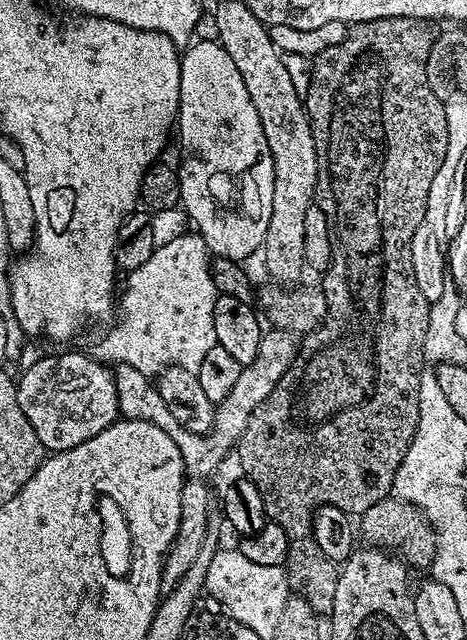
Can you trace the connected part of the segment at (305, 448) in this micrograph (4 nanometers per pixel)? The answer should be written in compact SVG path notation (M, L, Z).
M380 18L372 22L355 24L349 29L344 42L336 46L328 46L319 56L313 57L314 69L310 72L310 85L304 88L304 103L306 106L306 117L310 119L312 134L316 142L316 158L318 159L318 181L314 198L316 206L324 210L324 214L330 223L330 235L332 237L332 262L328 270L321 277L320 287L326 299L326 319L322 321L319 328L305 333L300 340L300 351L292 366L280 378L276 390L252 410L252 418L248 418L248 426L244 426L244 434L239 438L236 445L236 455L239 462L244 466L246 477L260 490L260 498L264 502L267 521L273 522L284 530L284 538L288 538L288 554L284 565L284 580L294 587L293 591L303 597L310 608L319 616L329 615L332 602L336 598L336 582L338 581L339 565L329 560L316 546L314 537L314 512L323 504L331 504L340 510L351 514L361 514L368 510L376 502L387 499L393 493L394 479L402 455L408 450L410 439L414 436L414 427L419 423L420 399L418 391L420 382L424 375L422 360L424 361L424 349L426 346L426 332L430 329L431 304L420 294L420 286L416 286L416 274L412 268L388 268L388 246L382 240L382 190L388 192L400 190L400 188L416 188L420 190L420 198L424 192L433 193L436 181L443 171L442 163L447 163L448 147L450 145L451 125L446 125L446 108L443 97L437 96L430 89L426 63L428 54L434 45L436 28L429 20L420 18Z

